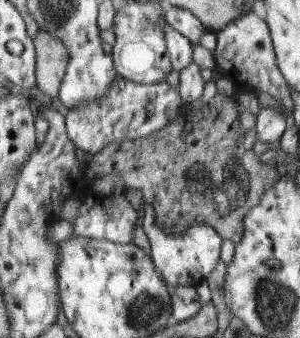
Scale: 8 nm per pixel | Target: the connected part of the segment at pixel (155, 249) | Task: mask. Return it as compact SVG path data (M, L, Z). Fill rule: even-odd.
M145 201L143 206L145 217L140 221L143 230L151 243L151 257L155 261L162 277L175 287L196 288L209 273L217 267L220 261L220 249L222 237L211 225L203 225L201 221L195 222L189 228L177 233L177 231L163 231L164 228L156 225L155 206Z

